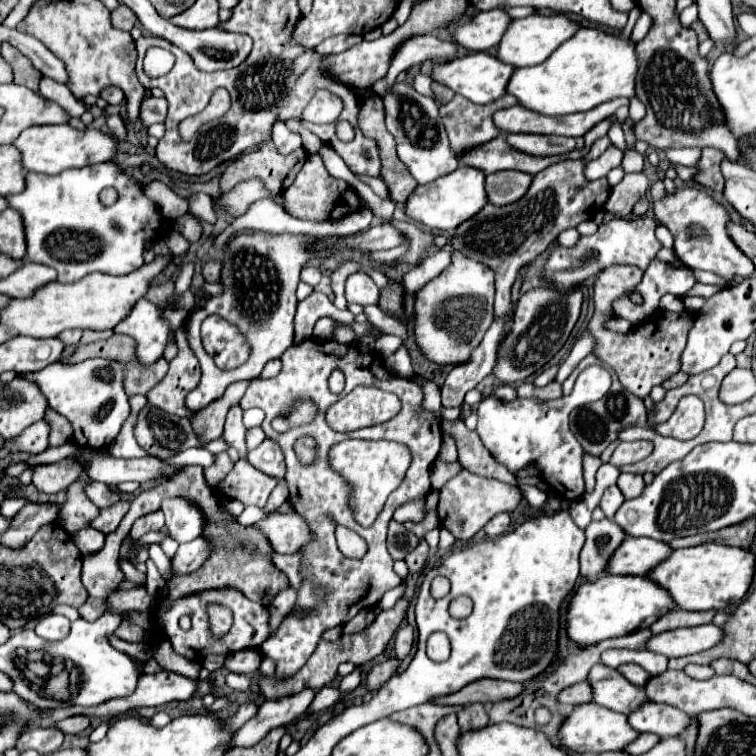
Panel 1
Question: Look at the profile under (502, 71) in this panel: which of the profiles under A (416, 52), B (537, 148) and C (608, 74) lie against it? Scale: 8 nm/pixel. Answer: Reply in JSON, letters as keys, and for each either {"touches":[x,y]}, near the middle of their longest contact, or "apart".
{"A":{"touches":[449,60]},"B":"apart","C":{"touches":[510,79]}}

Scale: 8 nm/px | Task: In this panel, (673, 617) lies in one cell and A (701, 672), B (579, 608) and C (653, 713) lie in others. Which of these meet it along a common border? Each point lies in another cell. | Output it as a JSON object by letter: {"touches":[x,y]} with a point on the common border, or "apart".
{"A":"apart","B":{"touches":[662,617]},"C":"apart"}

